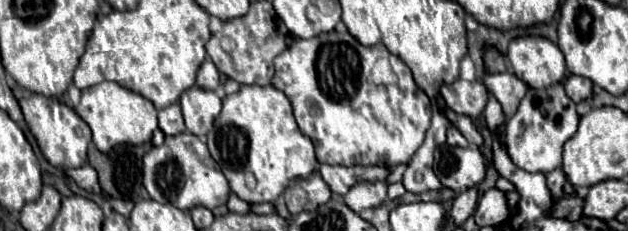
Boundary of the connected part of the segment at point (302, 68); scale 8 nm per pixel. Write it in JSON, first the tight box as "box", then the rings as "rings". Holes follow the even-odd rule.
{"box":[273,33,433,167],"rings":[[[321,33],[313,39],[295,39],[291,47],[287,47],[277,59],[275,59],[275,77],[273,85],[281,89],[291,105],[297,119],[299,129],[311,137],[317,153],[317,161],[329,163],[329,165],[381,165],[381,167],[395,167],[401,163],[409,163],[409,159],[415,155],[415,151],[423,145],[425,133],[431,123],[433,107],[429,97],[417,87],[413,81],[413,75],[409,67],[393,53],[387,51],[385,45],[361,45],[353,35],[349,33]],[[379,57],[391,59],[391,69],[397,75],[397,83],[393,87],[373,85],[369,83],[371,69]]]}

